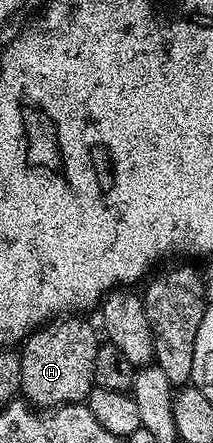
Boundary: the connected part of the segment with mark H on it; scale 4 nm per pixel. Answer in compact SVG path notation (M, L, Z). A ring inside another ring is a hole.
M65 313L38 327L20 344L23 361L20 394L34 407L52 409L88 400L95 386L95 353L99 346L99 331L94 324L93 327L80 314Z

